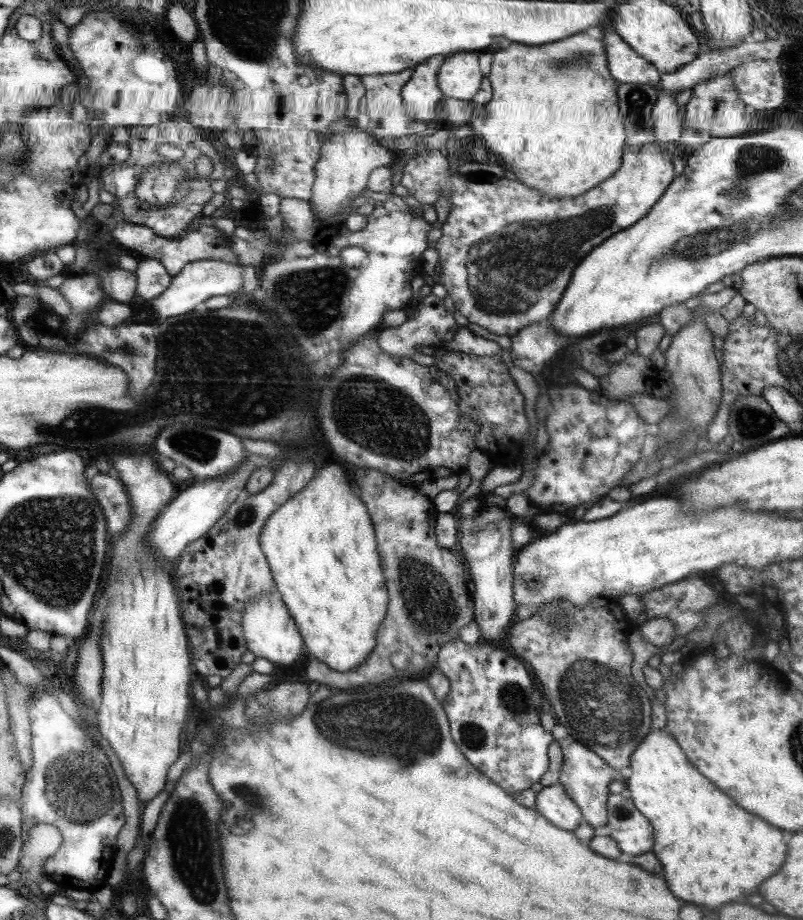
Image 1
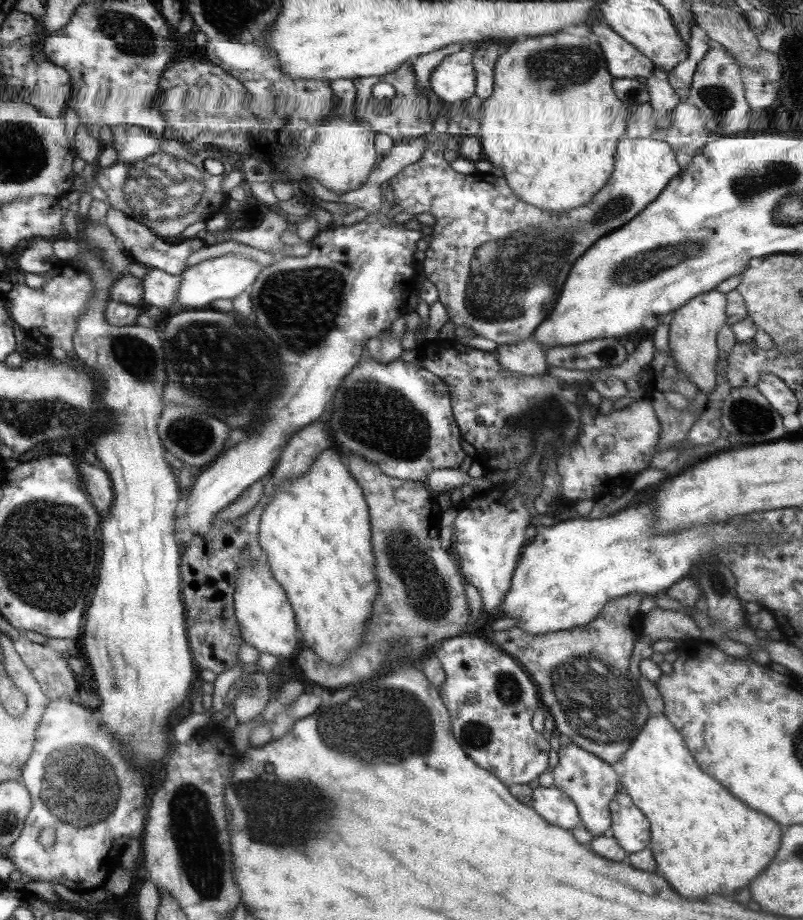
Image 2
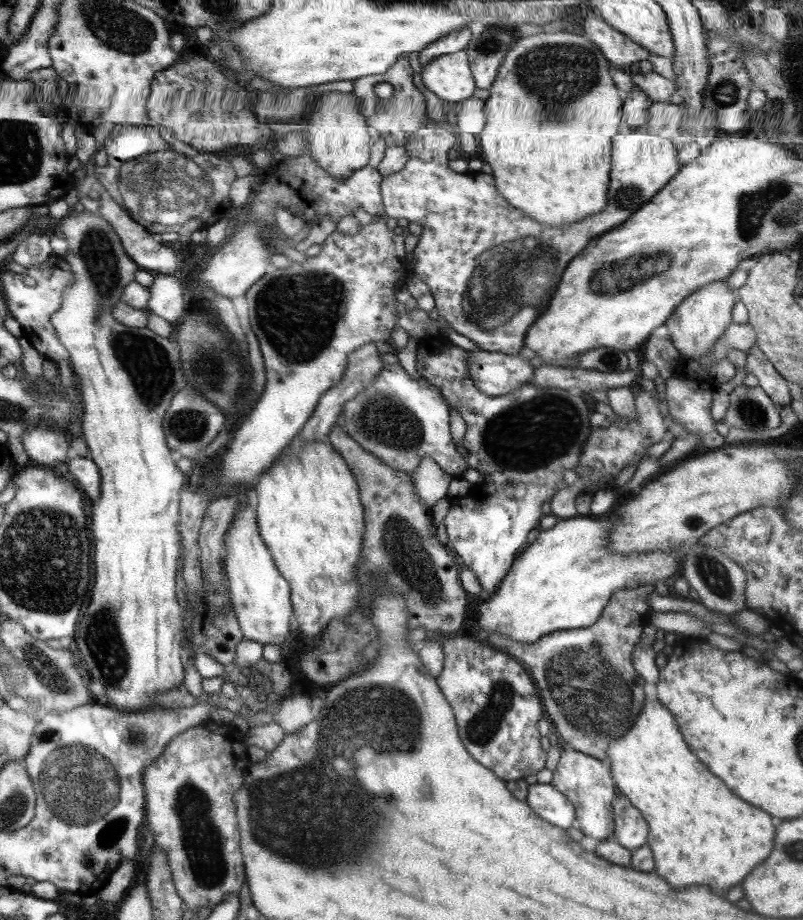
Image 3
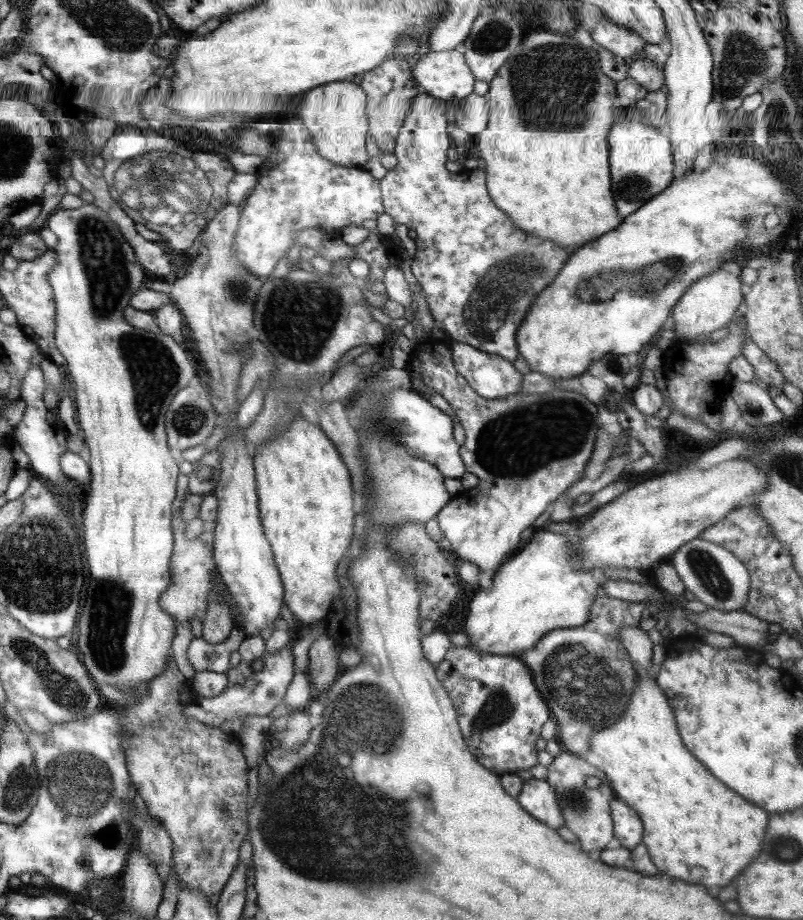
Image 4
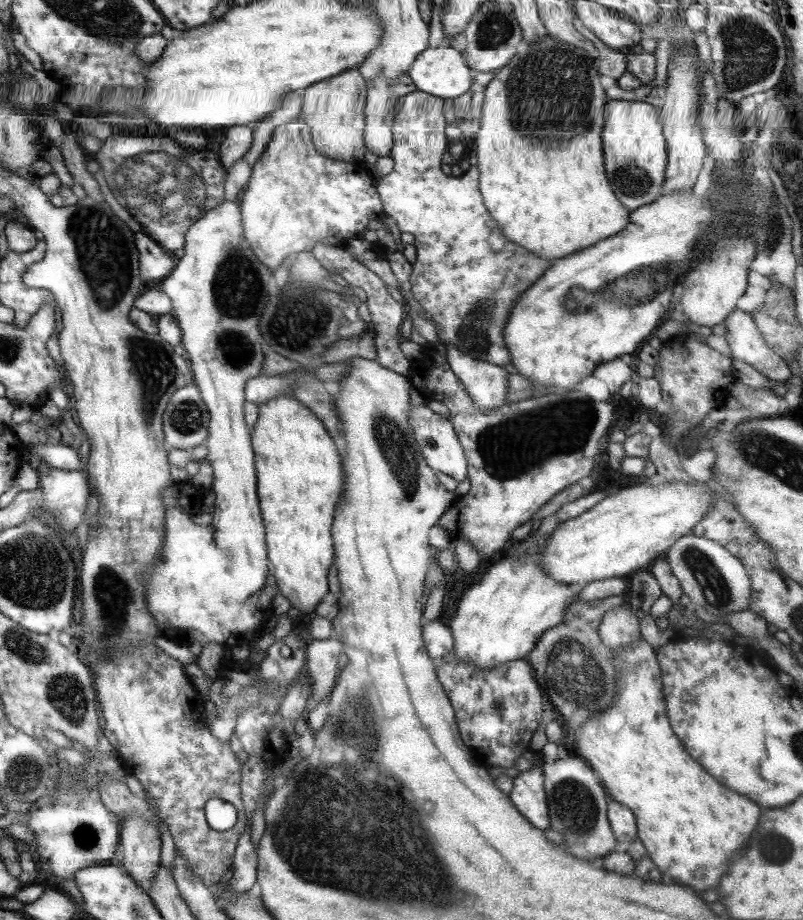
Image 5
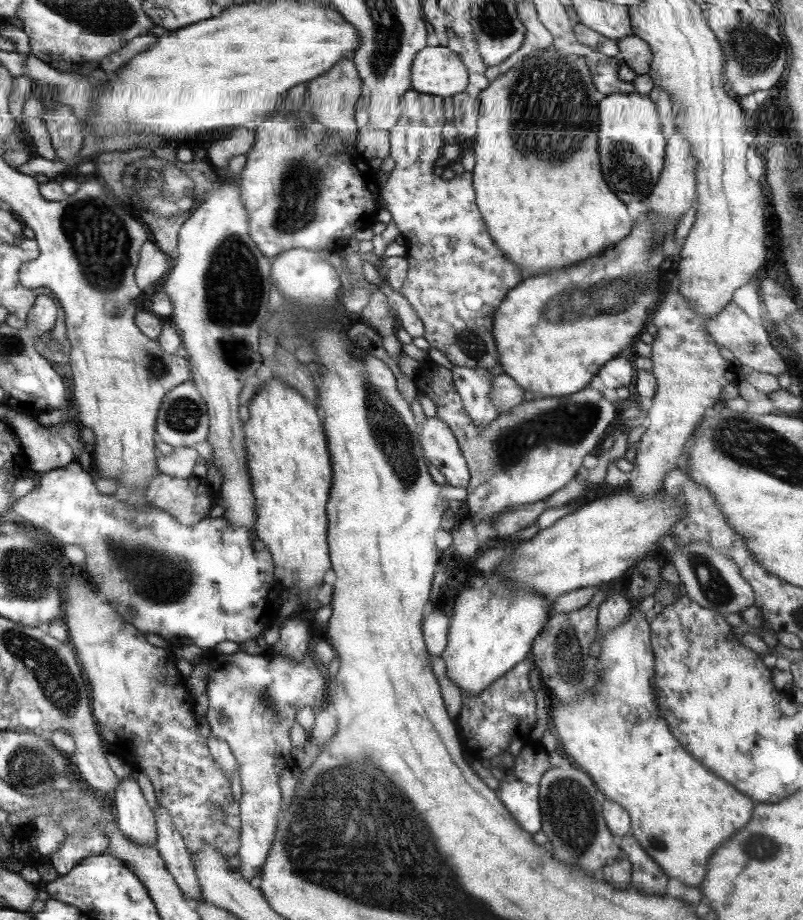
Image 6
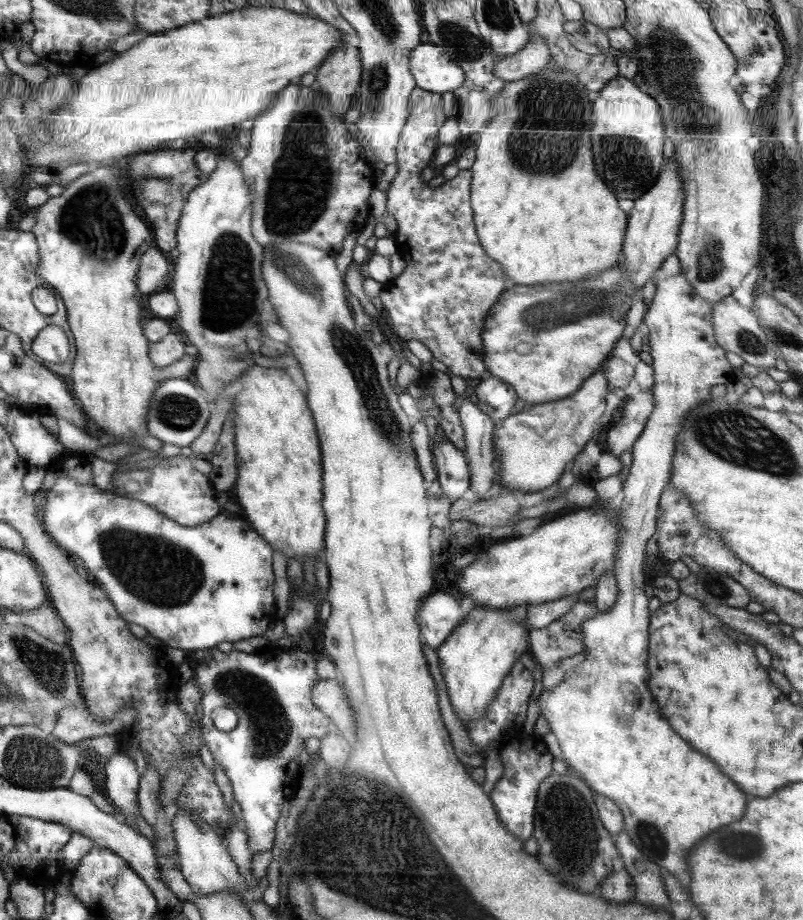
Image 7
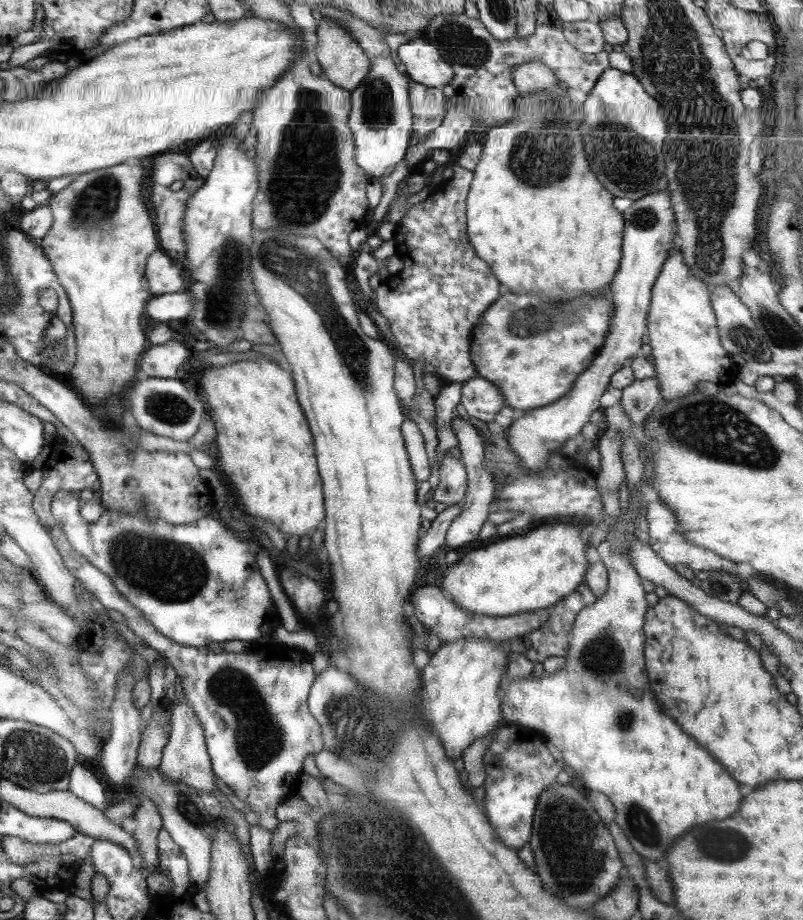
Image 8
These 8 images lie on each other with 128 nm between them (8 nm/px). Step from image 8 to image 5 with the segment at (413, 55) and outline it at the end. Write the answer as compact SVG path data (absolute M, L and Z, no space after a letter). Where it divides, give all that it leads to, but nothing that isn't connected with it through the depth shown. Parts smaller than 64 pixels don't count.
M445 43L423 50L407 72L418 90L438 98L456 98L467 92L474 81L474 72L466 63L466 57Z

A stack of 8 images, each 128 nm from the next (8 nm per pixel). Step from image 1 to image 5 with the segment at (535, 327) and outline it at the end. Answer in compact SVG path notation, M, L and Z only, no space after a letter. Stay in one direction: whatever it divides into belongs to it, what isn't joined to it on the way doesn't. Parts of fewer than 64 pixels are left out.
M453 344L446 348L445 357L452 372L464 385L478 411L488 412L506 403L509 374L502 366L472 358Z

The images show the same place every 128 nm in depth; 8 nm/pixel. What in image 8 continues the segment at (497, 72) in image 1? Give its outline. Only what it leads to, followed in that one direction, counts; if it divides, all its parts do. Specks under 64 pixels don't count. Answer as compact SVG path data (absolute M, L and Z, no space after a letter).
M559 84L550 90L529 92L529 94L519 95L515 99L515 109L517 110L515 117L511 118L506 124L487 130L488 134L482 150L482 158L473 171L473 182L467 197L467 235L470 244L474 246L476 254L490 266L492 274L496 276L500 285L514 294L545 295L552 302L567 302L580 294L599 294L603 288L612 283L621 263L623 230L625 227L623 214L613 206L613 195L604 190L604 186L590 172L578 128L568 124L574 118L574 114L570 109L571 101L567 89L567 87Z

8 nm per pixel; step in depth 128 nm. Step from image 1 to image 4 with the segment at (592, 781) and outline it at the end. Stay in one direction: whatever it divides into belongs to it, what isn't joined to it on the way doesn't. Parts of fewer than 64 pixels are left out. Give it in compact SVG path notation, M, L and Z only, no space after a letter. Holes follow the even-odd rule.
M561 751L558 756L553 758L547 769L546 780L550 786L553 786L556 793L558 808L564 819L564 827L568 828L578 838L578 848L593 856L606 849L606 846L615 837L613 835L610 801L616 796L608 777L600 769L568 751ZM586 778L598 778L598 786L588 788Z

